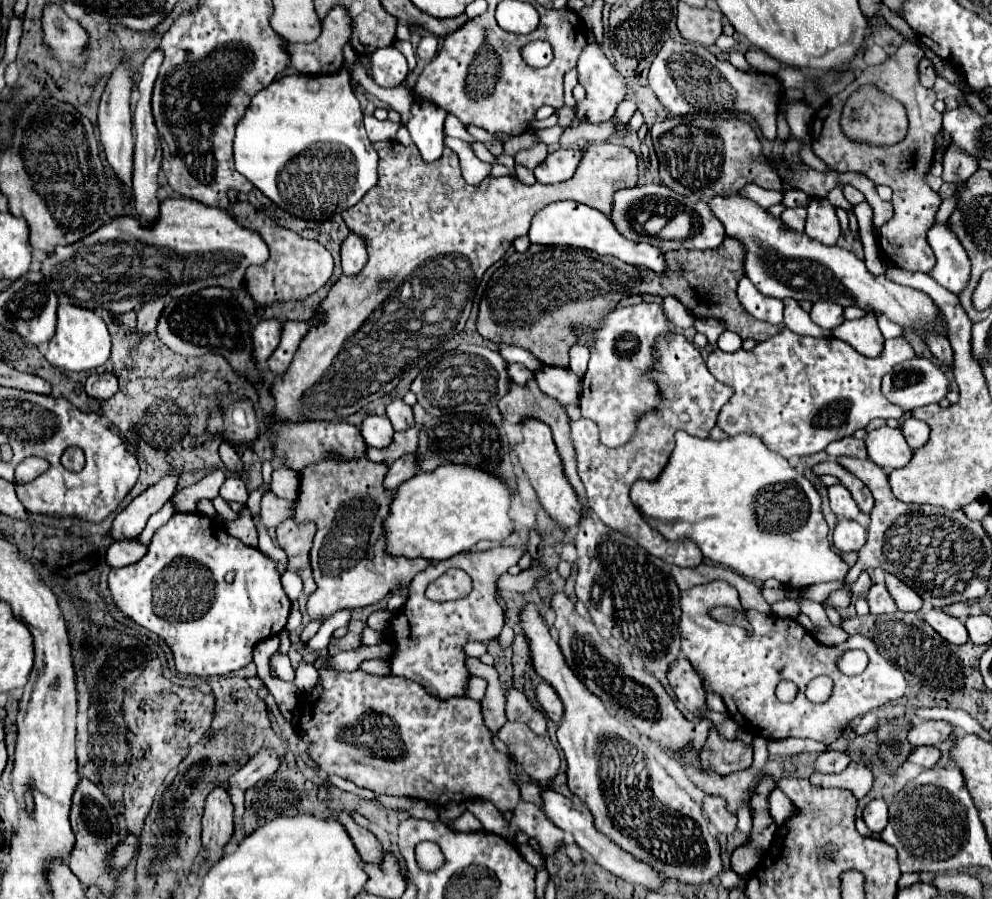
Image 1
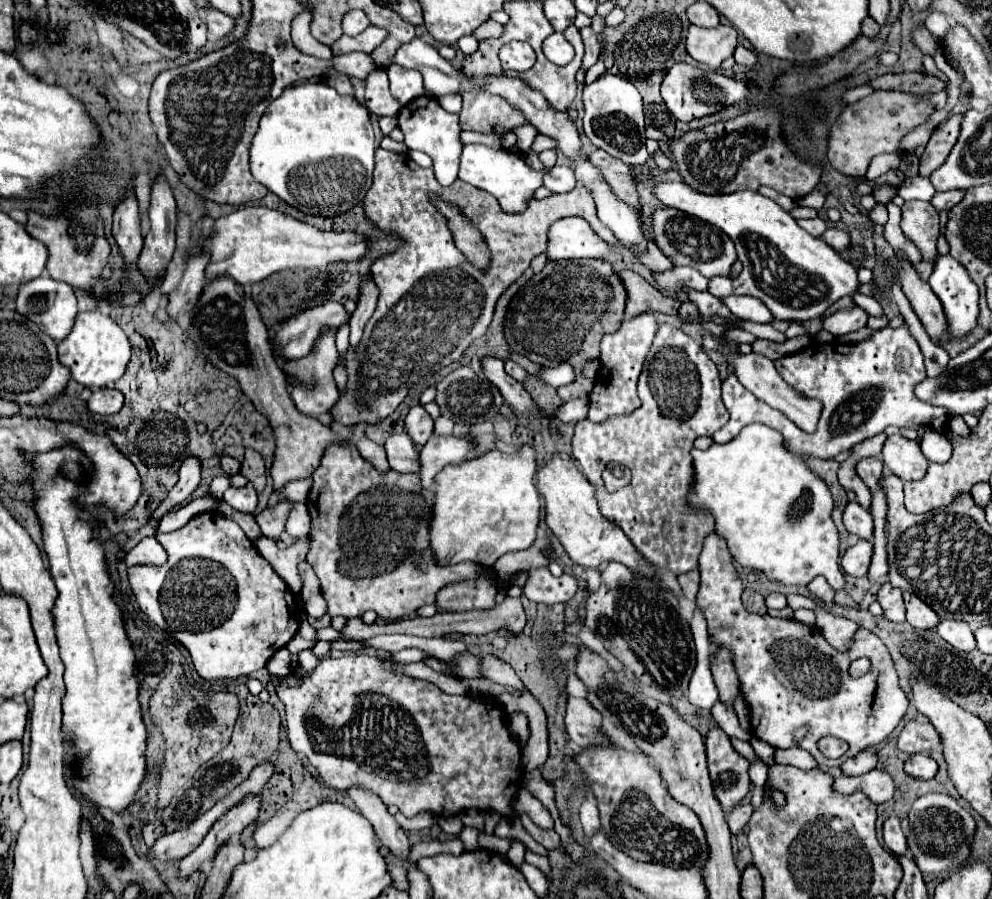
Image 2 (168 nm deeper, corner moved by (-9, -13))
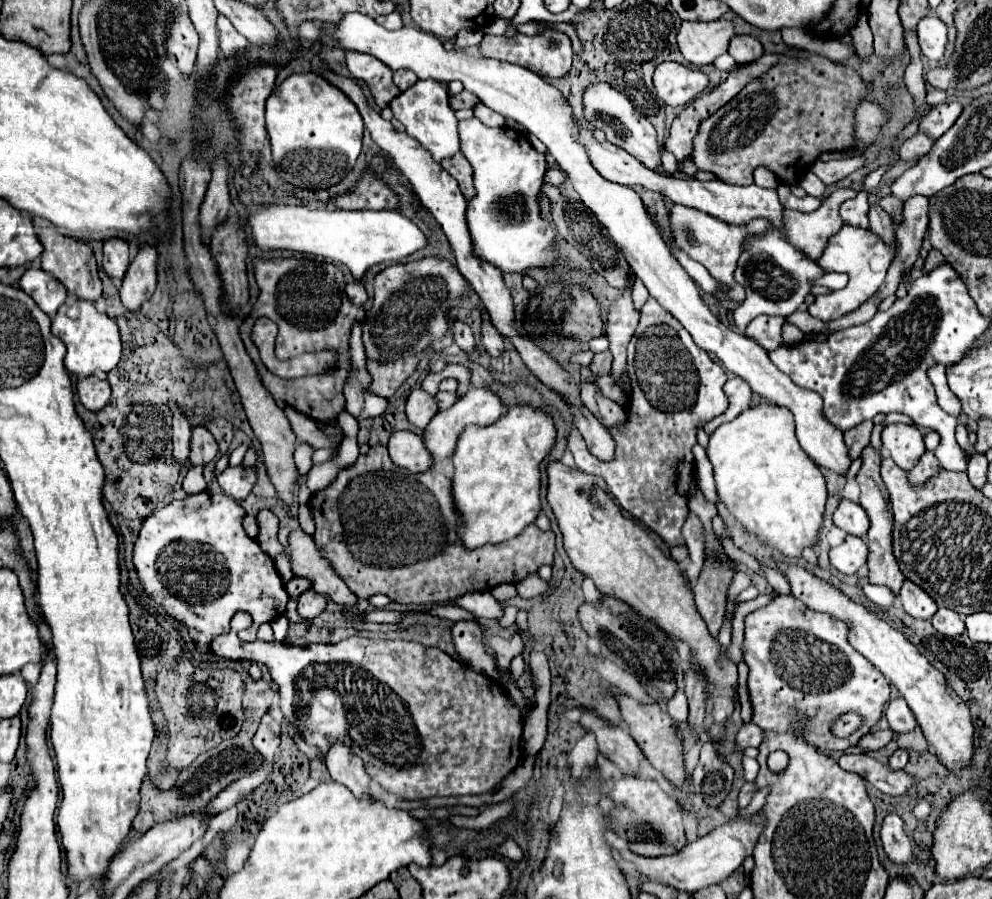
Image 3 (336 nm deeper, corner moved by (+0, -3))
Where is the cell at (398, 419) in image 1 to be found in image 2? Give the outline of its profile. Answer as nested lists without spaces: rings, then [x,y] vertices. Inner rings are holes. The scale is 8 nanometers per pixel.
[[[413,406],[409,410],[409,414],[405,416],[405,432],[419,446],[423,446],[429,440],[429,436],[433,434],[433,420],[423,406]]]

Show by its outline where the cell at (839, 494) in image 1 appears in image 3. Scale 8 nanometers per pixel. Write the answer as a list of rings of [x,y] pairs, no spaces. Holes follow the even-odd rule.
[[[842,500],[834,512],[834,524],[852,536],[866,536],[870,528],[870,520],[866,510],[860,504],[854,504],[850,500]]]

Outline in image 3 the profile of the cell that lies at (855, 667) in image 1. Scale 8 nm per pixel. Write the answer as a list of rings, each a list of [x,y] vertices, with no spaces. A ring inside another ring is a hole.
[[[780,562],[778,568],[788,578],[790,588],[800,602],[804,602],[810,610],[828,612],[834,618],[848,624],[850,646],[856,648],[864,658],[868,658],[888,678],[888,682],[898,688],[900,696],[906,700],[906,704],[914,712],[916,722],[920,724],[930,748],[942,760],[942,764],[948,766],[950,770],[966,768],[974,754],[974,744],[972,744],[974,728],[972,728],[972,720],[970,720],[970,710],[964,704],[964,700],[954,694],[954,690],[942,676],[942,672],[938,672],[918,652],[918,648],[908,638],[904,638],[902,632],[894,630],[890,624],[880,620],[876,614],[868,612],[862,604],[852,602],[844,592],[834,588],[826,580],[814,576],[812,572],[804,570],[796,564]]]

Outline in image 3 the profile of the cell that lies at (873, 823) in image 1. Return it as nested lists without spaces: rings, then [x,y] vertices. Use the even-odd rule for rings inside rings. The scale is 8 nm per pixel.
[[[888,814],[882,822],[882,830],[880,830],[880,838],[882,838],[882,846],[886,856],[900,866],[910,864],[912,860],[912,844],[910,838],[904,832],[904,822],[900,816],[896,814]]]

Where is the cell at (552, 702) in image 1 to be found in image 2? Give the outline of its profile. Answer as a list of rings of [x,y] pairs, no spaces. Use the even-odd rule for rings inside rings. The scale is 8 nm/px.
[[[567,696],[565,728],[571,742],[575,742],[581,748],[609,742],[609,738],[601,732],[599,712],[587,700],[581,700],[581,698]]]

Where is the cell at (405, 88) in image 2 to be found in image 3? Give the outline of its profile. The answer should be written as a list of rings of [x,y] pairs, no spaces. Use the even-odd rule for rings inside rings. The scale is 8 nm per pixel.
[[[394,72],[394,84],[404,92],[406,88],[410,88],[412,84],[416,84],[418,78],[414,76],[414,72]]]

